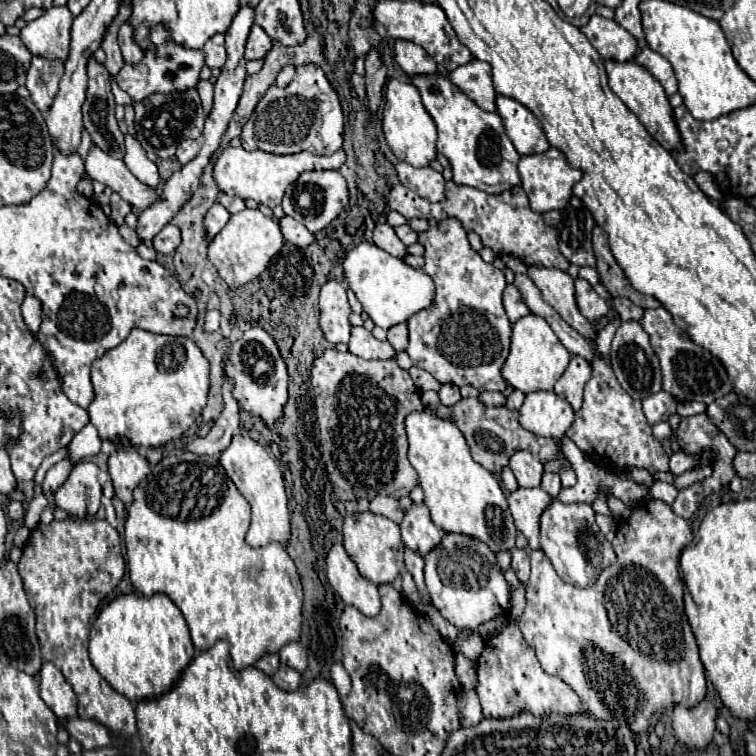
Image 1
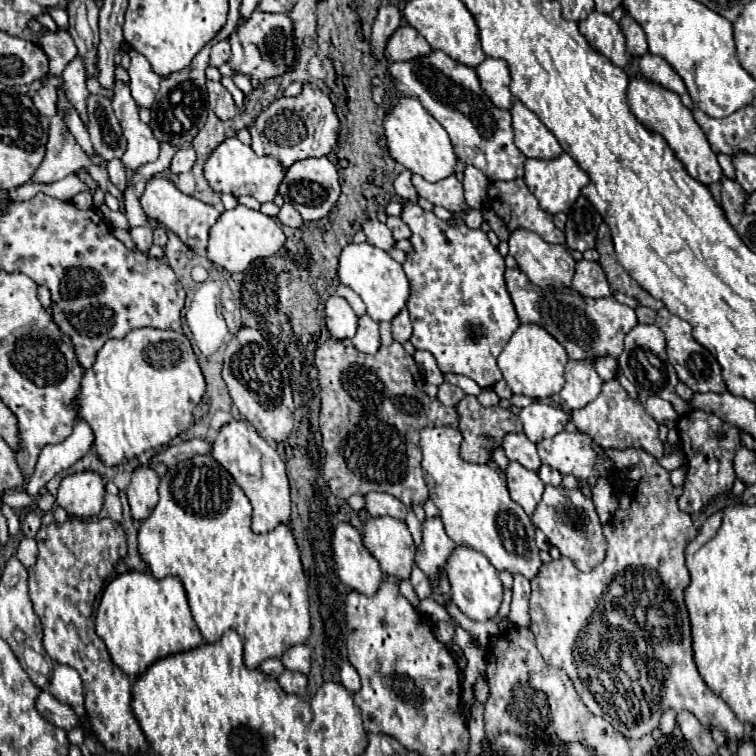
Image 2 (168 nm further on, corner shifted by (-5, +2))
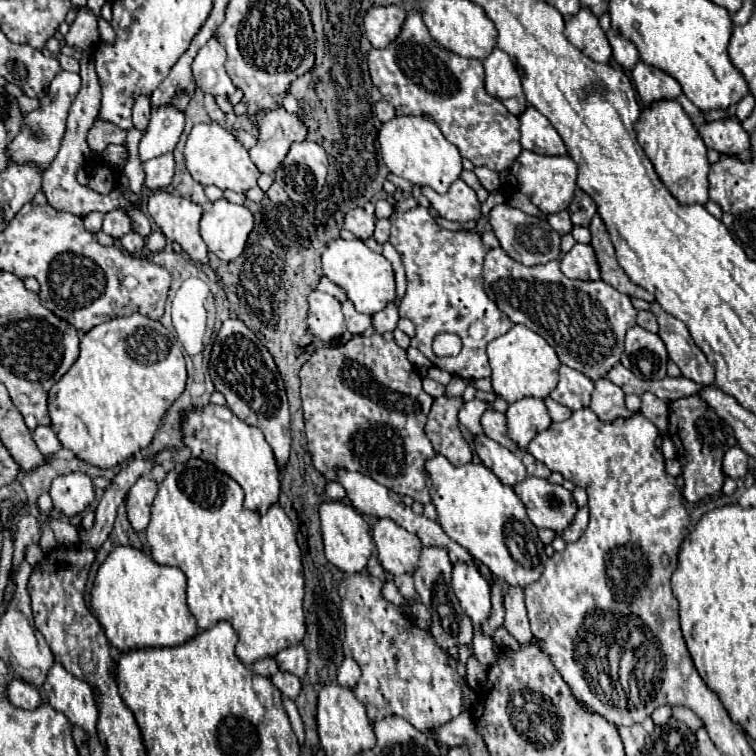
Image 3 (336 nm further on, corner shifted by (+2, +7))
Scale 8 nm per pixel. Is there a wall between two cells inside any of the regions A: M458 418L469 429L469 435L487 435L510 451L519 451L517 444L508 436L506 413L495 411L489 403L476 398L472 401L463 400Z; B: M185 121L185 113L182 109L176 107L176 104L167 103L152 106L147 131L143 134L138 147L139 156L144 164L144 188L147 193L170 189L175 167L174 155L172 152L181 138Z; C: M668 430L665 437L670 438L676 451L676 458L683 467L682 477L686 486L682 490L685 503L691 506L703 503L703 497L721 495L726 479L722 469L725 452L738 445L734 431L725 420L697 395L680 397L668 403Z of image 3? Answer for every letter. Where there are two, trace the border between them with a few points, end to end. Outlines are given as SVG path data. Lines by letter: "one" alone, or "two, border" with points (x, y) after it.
A: two, border (490, 406), (480, 416), (480, 427), (484, 434)
B: two, border (171, 152), (164, 152), (158, 156), (153, 156), (143, 163)
C: one

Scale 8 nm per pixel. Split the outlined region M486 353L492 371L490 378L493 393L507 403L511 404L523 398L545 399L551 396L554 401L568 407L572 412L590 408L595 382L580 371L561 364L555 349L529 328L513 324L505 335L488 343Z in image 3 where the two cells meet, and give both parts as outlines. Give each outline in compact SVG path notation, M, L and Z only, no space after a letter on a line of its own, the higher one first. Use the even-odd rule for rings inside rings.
M513 324L505 335L490 341L486 353L492 371L493 393L509 404L523 398L545 399L558 385L558 372L562 364L555 349L541 335L521 324Z
M562 364L558 372L558 385L550 396L557 403L575 412L590 408L594 388L595 382L587 375Z

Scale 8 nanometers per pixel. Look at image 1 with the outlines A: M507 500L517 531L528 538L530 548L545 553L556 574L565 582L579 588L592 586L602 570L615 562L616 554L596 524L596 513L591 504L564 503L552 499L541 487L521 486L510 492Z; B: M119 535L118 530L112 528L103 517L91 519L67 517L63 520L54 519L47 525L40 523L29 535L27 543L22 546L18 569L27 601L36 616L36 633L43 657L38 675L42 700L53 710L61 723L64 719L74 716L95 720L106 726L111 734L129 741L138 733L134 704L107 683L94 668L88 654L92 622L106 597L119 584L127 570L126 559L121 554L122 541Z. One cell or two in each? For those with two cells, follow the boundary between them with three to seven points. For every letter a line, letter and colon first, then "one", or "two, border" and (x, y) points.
A: two, border (552, 499), (542, 510), (538, 519), (538, 542), (540, 548)
B: two, border (43, 661), (52, 661), (72, 687), (77, 702), (78, 715)

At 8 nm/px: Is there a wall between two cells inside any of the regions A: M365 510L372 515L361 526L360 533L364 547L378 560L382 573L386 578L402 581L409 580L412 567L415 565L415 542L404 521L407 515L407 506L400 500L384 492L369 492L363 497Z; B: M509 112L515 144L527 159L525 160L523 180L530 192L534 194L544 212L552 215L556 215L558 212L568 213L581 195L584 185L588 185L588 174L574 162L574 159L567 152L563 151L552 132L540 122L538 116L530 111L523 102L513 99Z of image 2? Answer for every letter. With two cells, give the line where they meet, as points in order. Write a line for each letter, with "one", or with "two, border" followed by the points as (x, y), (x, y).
A: two, border (372, 517), (391, 515), (402, 521)
B: two, border (563, 151), (551, 158), (529, 157), (527, 159)

